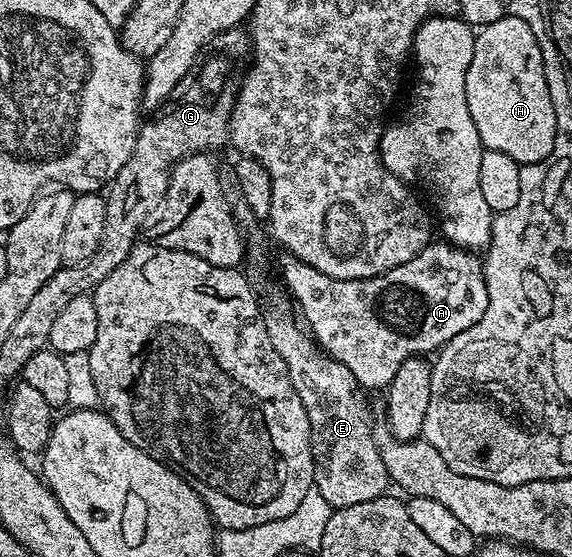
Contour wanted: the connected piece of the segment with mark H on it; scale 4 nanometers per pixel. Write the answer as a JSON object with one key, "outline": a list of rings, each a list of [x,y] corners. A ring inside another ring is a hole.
{"outline":[[[502,16],[498,21],[483,24],[476,31],[474,58],[466,69],[466,105],[470,105],[470,117],[474,117],[474,129],[489,151],[506,153],[518,164],[540,163],[554,149],[556,123],[555,109],[543,72],[542,51],[534,33],[526,21],[516,16]]]}

